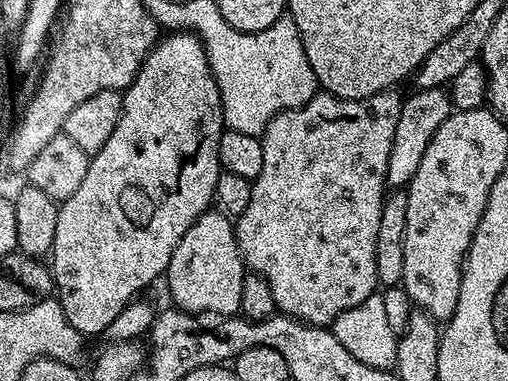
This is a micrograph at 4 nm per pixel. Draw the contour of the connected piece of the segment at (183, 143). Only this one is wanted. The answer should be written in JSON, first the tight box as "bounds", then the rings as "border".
{"bounds":[49,30,225,338],"border":[[[175,30],[164,35],[144,58],[139,73],[123,92],[123,109],[121,118],[117,122],[117,130],[113,130],[109,142],[105,142],[105,146],[101,146],[101,150],[90,157],[87,173],[81,181],[81,186],[77,186],[77,190],[73,190],[73,194],[68,200],[64,200],[58,205],[56,233],[53,235],[49,253],[51,279],[57,289],[57,299],[63,311],[63,317],[67,319],[69,326],[73,326],[73,330],[77,330],[84,338],[102,337],[106,327],[121,314],[123,308],[142,293],[139,291],[146,284],[153,283],[158,276],[160,279],[166,273],[169,258],[173,254],[177,242],[181,242],[181,238],[185,238],[185,230],[189,230],[189,226],[193,226],[193,222],[197,222],[197,218],[202,212],[206,212],[212,207],[217,178],[221,171],[217,158],[217,142],[221,142],[223,131],[225,131],[225,125],[221,94],[217,90],[217,82],[211,73],[203,41],[187,30]]]}

